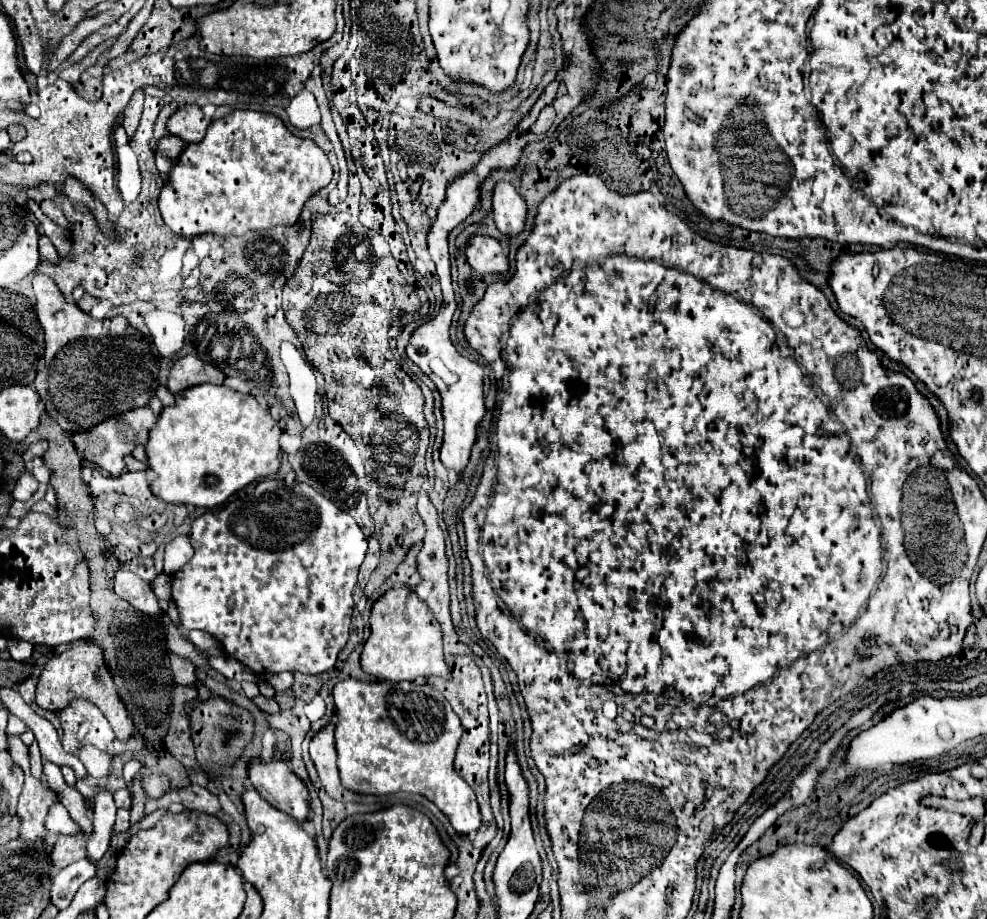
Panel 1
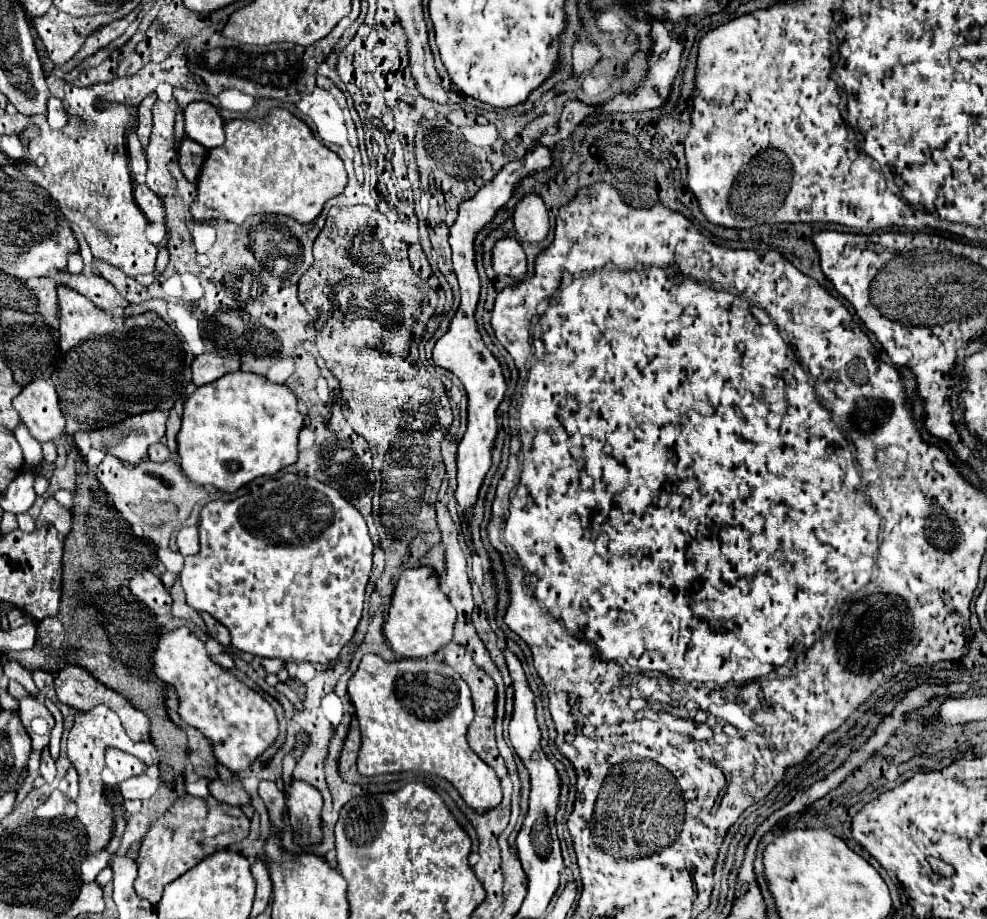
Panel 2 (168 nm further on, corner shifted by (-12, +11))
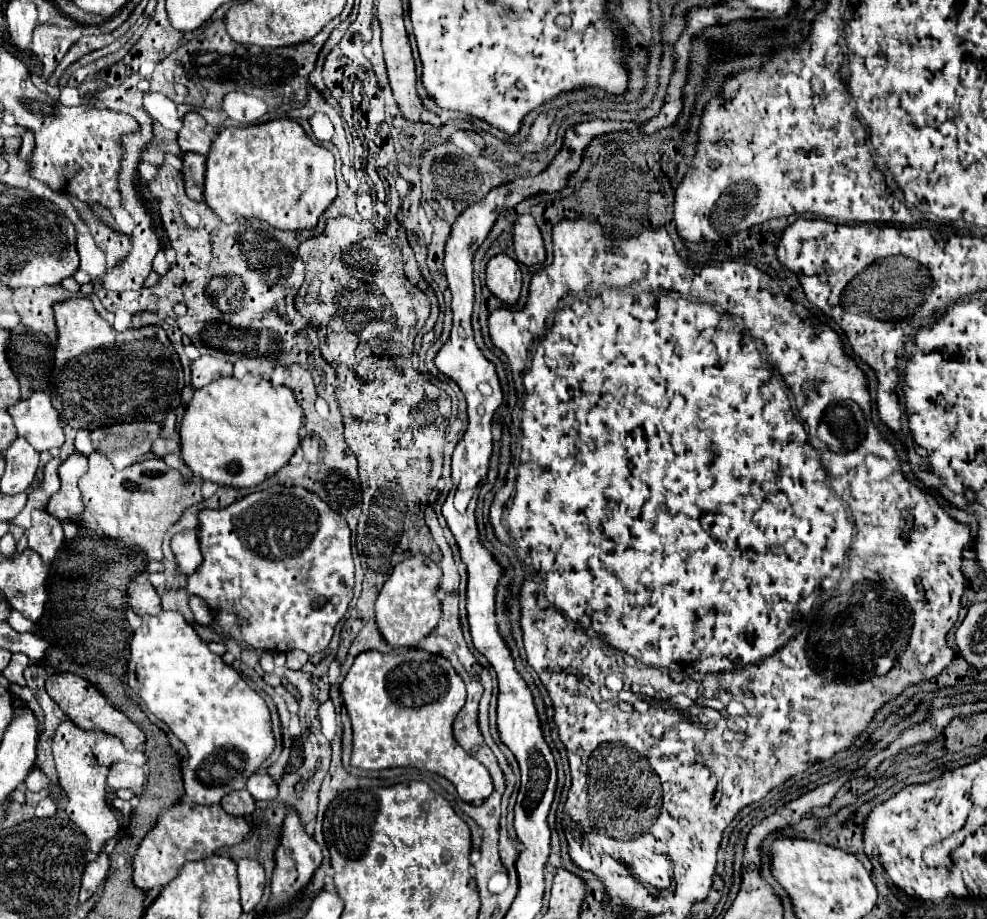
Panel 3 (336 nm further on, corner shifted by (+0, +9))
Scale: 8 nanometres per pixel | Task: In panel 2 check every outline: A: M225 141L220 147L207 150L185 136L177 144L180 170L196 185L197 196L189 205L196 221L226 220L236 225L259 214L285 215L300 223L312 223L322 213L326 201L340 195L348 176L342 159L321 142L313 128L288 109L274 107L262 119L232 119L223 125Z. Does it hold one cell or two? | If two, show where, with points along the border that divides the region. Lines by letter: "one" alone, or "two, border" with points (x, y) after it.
A: two, border (207, 150), (200, 167), (195, 183)

